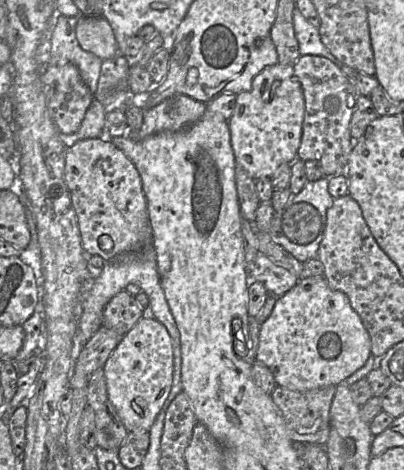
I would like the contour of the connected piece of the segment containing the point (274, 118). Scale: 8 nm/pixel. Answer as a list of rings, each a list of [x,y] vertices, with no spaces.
[[[294,65],[267,66],[252,82],[249,91],[237,95],[237,105],[228,120],[235,161],[254,180],[272,178],[283,164],[298,159],[305,99]]]

